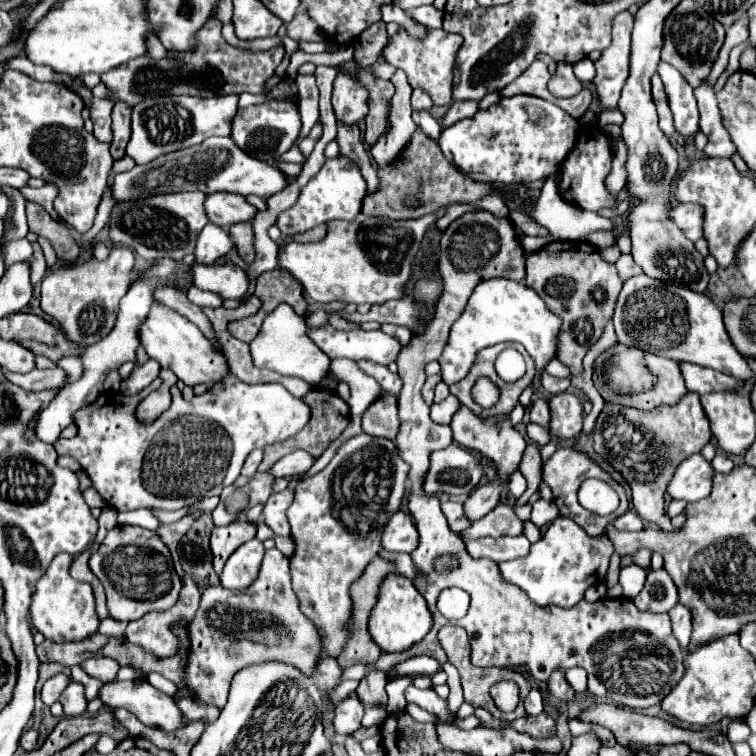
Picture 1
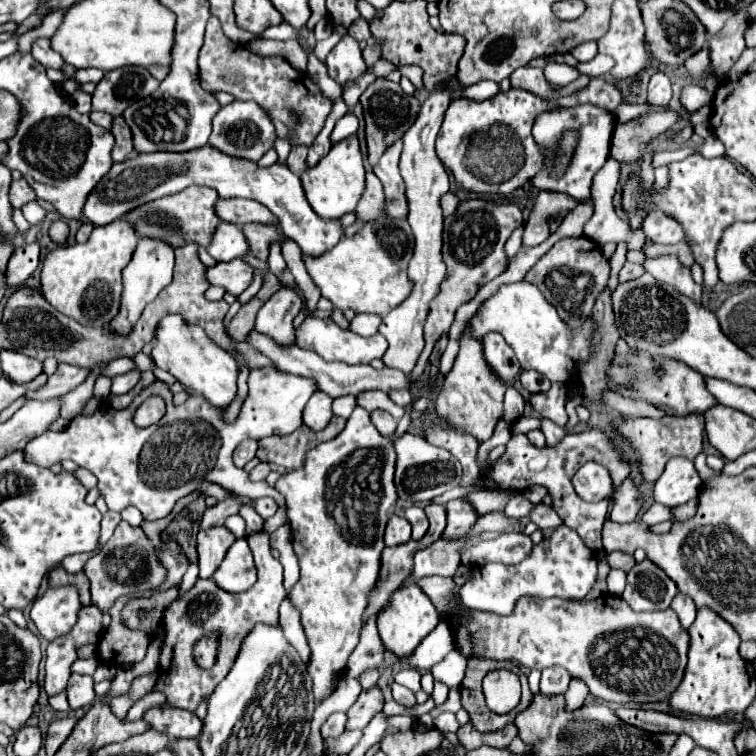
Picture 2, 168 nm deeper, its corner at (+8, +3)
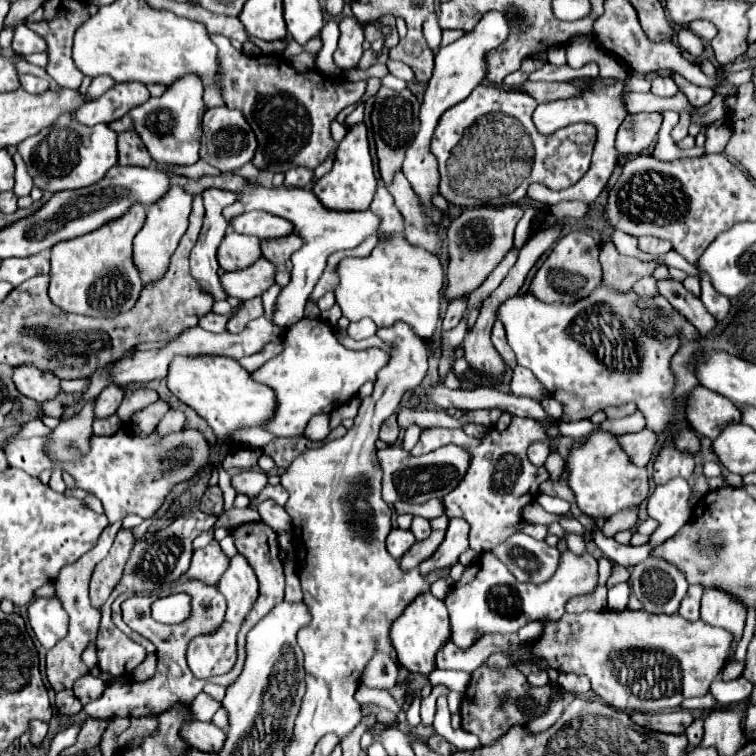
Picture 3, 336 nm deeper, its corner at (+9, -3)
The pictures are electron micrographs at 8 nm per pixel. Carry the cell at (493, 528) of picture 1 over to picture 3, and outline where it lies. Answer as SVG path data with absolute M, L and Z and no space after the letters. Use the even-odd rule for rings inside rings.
M377 650L373 654L373 658L369 660L367 668L363 670L363 686L367 688L385 688L389 690L395 680L397 680L397 674L399 674L399 666L395 664L395 660L387 654L387 652L381 652Z

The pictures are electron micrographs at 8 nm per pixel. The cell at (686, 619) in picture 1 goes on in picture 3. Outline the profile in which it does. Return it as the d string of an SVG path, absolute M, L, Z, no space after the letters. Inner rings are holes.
M689 586L687 590L687 596L681 600L681 606L679 606L679 616L683 616L685 620L699 620L699 602L701 602L701 594L703 594L703 588L697 586Z

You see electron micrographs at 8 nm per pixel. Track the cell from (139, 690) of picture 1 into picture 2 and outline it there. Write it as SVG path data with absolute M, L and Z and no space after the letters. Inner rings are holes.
M156 706L144 714L144 720L152 722L152 728L168 734L170 738L198 738L202 730L202 720L188 710L172 706Z

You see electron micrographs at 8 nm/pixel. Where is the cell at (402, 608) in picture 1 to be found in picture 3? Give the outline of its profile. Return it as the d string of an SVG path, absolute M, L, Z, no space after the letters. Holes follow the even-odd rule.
M431 592L419 594L401 612L401 616L391 622L391 628L389 628L389 640L397 654L399 664L409 672L419 672L419 674L429 674L435 668L435 654L443 648L449 634L451 634L451 626L449 626L447 608L443 600L431 596Z

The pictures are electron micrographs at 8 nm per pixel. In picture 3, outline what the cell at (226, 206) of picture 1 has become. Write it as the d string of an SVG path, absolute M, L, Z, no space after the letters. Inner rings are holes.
M245 212L231 220L231 228L239 234L257 236L259 240L279 238L291 234L291 224L287 220L279 220L279 216L271 216L267 212Z

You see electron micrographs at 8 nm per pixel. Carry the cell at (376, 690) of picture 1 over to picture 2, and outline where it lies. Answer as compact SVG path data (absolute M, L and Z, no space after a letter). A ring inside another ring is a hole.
M378 686L364 690L358 696L356 704L346 712L346 716L348 716L346 730L354 730L354 728L362 730L382 710L382 706L384 706L384 698L382 698L382 692Z

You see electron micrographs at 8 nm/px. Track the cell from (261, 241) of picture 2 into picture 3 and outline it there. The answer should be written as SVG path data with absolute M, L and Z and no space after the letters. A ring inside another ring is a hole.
M295 234L283 236L283 238L273 238L273 240L261 240L261 256L269 260L275 266L285 264L295 250L303 246L303 240Z

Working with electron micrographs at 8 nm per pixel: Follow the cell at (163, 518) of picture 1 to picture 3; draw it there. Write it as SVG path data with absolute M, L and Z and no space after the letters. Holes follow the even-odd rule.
M267 484L263 490L261 490L261 494L257 496L257 498L249 503L249 507L258 506L259 502L263 502L263 500L274 499L274 501L280 506L285 506L288 500L287 491L280 485L270 485Z

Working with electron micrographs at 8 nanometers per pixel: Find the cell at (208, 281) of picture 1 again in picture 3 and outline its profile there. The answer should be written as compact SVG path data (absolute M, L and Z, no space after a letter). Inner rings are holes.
M259 258L255 264L247 268L225 272L221 276L221 286L227 296L235 296L241 302L245 302L255 296L261 296L275 282L273 276L275 276L275 266Z

